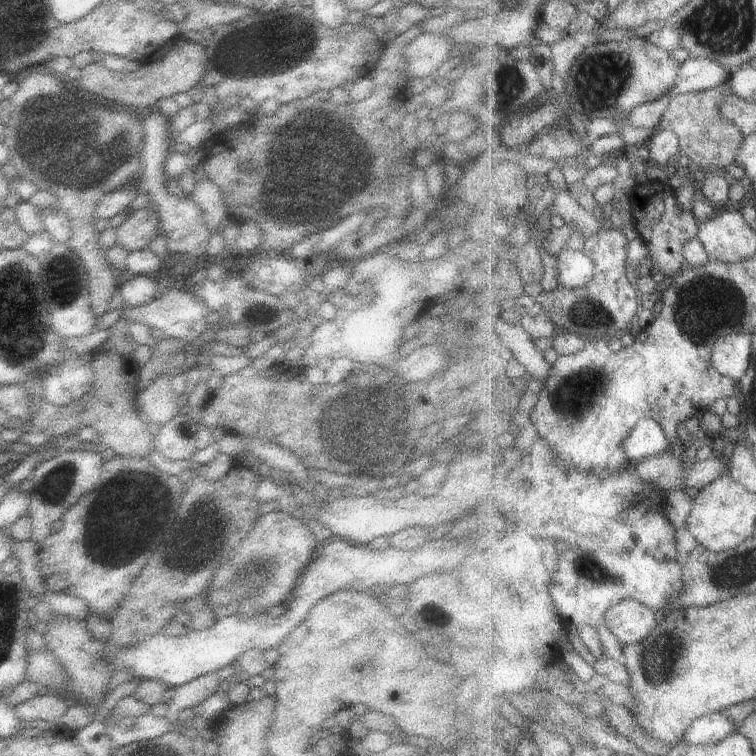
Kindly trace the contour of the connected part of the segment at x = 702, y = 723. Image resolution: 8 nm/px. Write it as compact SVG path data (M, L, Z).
M722 711L702 716L691 723L689 731L683 737L683 745L710 745L726 739L733 732L742 731L731 716L725 716Z

